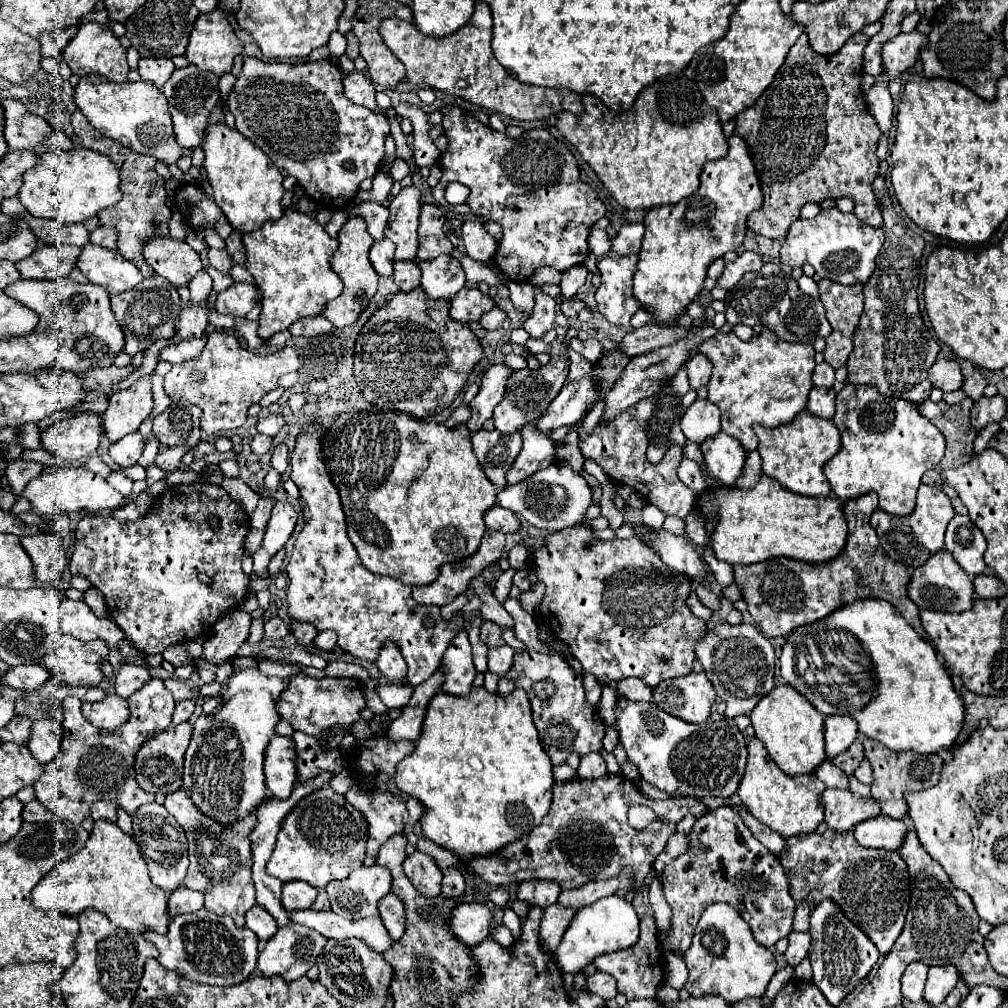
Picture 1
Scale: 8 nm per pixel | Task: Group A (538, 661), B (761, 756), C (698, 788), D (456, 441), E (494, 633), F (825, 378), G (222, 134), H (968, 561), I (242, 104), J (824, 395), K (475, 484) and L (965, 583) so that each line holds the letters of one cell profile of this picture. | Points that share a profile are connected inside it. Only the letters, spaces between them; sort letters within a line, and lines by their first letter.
A
B
C
D K
E
F
G
H
I
J
L

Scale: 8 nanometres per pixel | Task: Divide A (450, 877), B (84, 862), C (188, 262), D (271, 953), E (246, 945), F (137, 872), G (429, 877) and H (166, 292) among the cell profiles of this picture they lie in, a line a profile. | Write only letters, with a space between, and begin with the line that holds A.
A
B F
C
D
E
G
H

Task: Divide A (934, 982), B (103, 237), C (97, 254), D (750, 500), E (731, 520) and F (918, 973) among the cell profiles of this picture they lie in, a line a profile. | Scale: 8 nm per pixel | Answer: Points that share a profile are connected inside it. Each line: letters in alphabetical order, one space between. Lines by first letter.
A
B
C
D E
F

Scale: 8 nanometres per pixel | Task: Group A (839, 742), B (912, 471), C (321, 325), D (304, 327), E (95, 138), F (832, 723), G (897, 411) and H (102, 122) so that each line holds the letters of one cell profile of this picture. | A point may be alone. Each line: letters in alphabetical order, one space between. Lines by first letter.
A F
B G
C D
E
H

